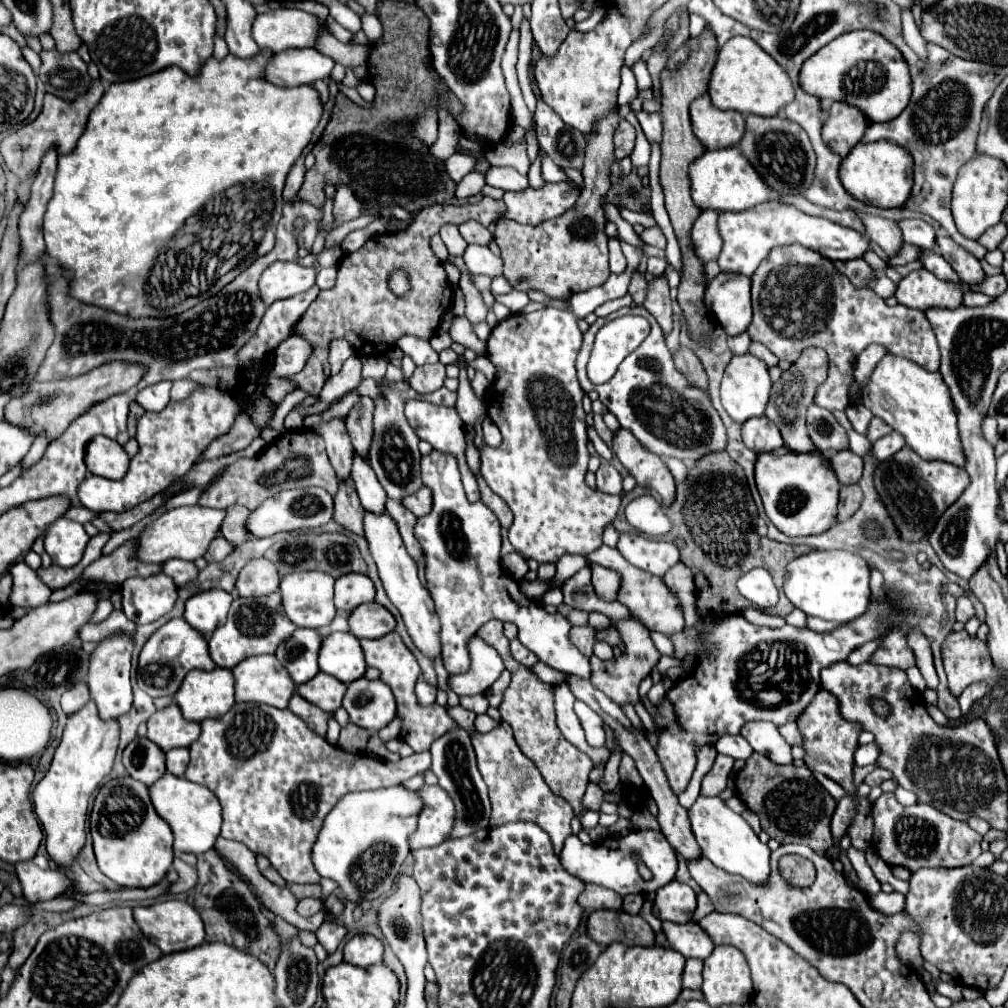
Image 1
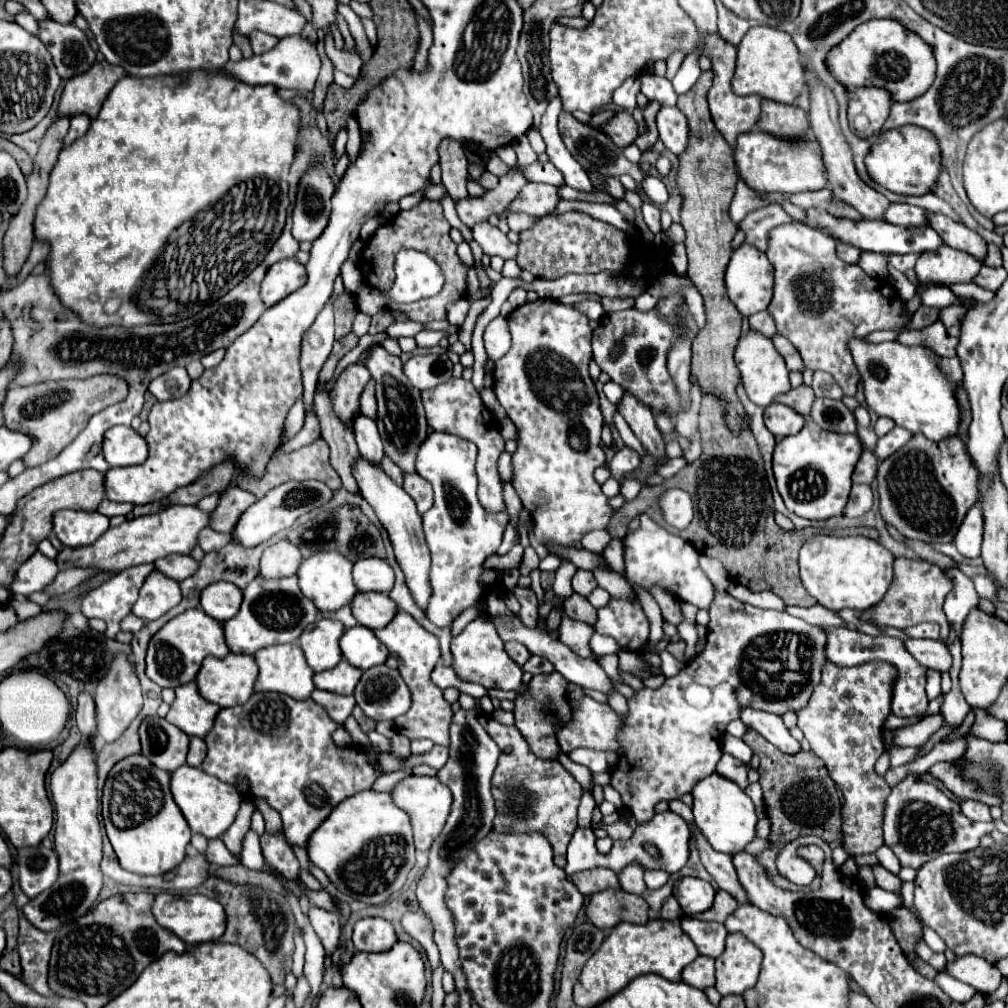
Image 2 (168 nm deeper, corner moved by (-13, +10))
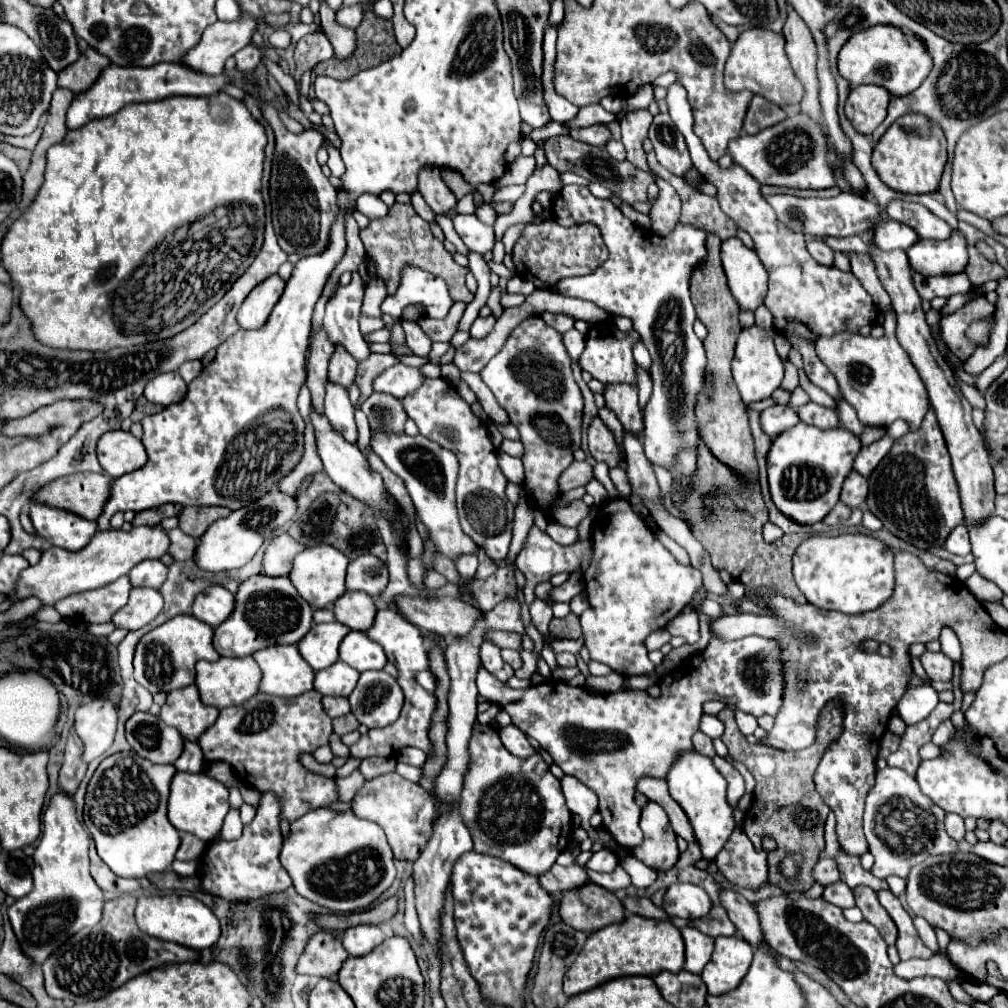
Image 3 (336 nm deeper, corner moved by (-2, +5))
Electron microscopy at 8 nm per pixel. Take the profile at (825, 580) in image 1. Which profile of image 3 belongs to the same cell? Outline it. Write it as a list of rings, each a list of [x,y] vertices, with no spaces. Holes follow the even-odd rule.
[[[863,534],[811,536],[795,550],[793,576],[807,598],[817,608],[845,614],[861,614],[879,608],[893,592],[893,552]]]

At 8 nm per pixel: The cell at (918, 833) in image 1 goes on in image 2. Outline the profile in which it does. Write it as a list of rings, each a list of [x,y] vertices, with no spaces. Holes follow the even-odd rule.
[[[918,775],[904,777],[892,787],[890,797],[884,803],[884,843],[894,851],[902,867],[920,869],[926,861],[942,853],[964,853],[980,845],[980,837],[994,829],[992,822],[970,821],[958,805],[948,799],[936,785],[920,781]]]

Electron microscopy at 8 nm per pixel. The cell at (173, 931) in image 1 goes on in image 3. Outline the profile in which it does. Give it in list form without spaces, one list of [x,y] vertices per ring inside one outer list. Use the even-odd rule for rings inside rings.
[[[141,896],[137,902],[135,918],[145,934],[159,940],[177,942],[193,950],[203,950],[213,946],[221,934],[217,916],[201,900],[193,896],[149,896],[149,898]]]

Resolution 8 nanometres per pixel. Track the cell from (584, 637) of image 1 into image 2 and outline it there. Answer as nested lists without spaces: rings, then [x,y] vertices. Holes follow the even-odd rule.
[[[562,615],[562,621],[560,621],[560,641],[566,643],[576,655],[580,657],[590,657],[592,651],[590,651],[590,635],[594,633],[594,627],[582,623],[582,621],[574,621],[574,619],[568,619],[566,615]]]

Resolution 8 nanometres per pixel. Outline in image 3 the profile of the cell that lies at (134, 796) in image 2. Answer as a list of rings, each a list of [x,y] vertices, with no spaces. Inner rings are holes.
[[[119,752],[105,758],[99,768],[95,770],[85,796],[83,808],[83,822],[89,828],[99,858],[123,878],[143,878],[153,872],[163,872],[175,860],[175,852],[179,848],[179,832],[171,826],[167,818],[167,798],[169,798],[169,784],[175,774],[171,764],[151,764],[133,752]]]

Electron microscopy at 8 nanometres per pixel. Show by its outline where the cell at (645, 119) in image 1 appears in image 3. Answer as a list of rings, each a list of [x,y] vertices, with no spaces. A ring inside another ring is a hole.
[[[657,114],[649,128],[649,140],[653,142],[657,160],[673,174],[683,176],[693,164],[685,146],[683,134],[675,128],[669,114]]]

